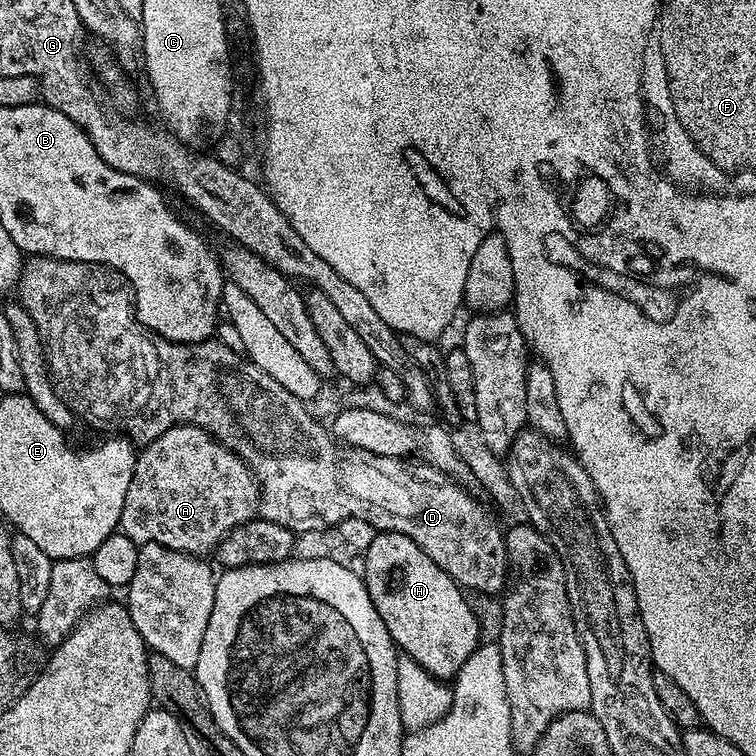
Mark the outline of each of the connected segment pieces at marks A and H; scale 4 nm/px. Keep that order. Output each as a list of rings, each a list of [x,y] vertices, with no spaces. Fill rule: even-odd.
[[[179,424],[139,449],[134,478],[130,478],[130,490],[126,490],[118,528],[137,546],[157,544],[175,552],[185,552],[188,556],[204,558],[207,552],[208,555],[215,553],[227,532],[257,519],[259,511],[260,483],[248,468],[248,463],[238,458],[225,444],[219,444],[206,430]]]
[[[377,532],[369,548],[362,553],[362,560],[364,560],[362,579],[366,587],[368,587],[370,598],[378,610],[378,614],[382,618],[386,630],[392,635],[392,643],[396,645],[397,649],[399,649],[403,655],[414,658],[414,662],[418,662],[424,666],[430,674],[434,674],[441,678],[455,677],[460,667],[470,658],[470,654],[475,651],[477,645],[479,645],[482,640],[482,637],[480,637],[480,620],[476,617],[475,610],[468,605],[467,598],[469,599],[469,597],[466,595],[465,589],[456,584],[454,578],[450,578],[450,574],[446,574],[446,570],[442,570],[442,566],[438,566],[438,562],[434,562],[434,558],[430,558],[430,554],[426,554],[415,542],[413,542],[413,540],[406,538],[406,534],[398,534],[397,532]]]

